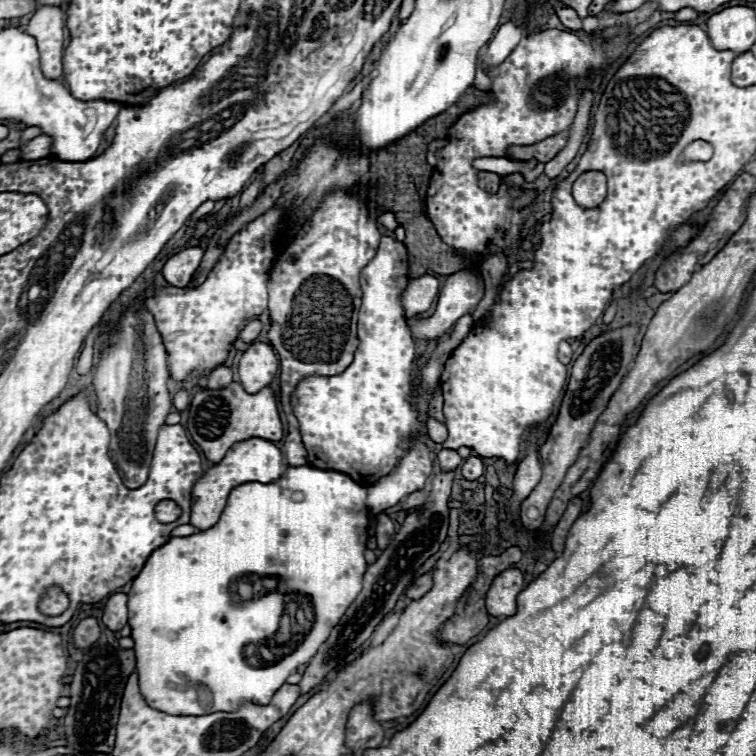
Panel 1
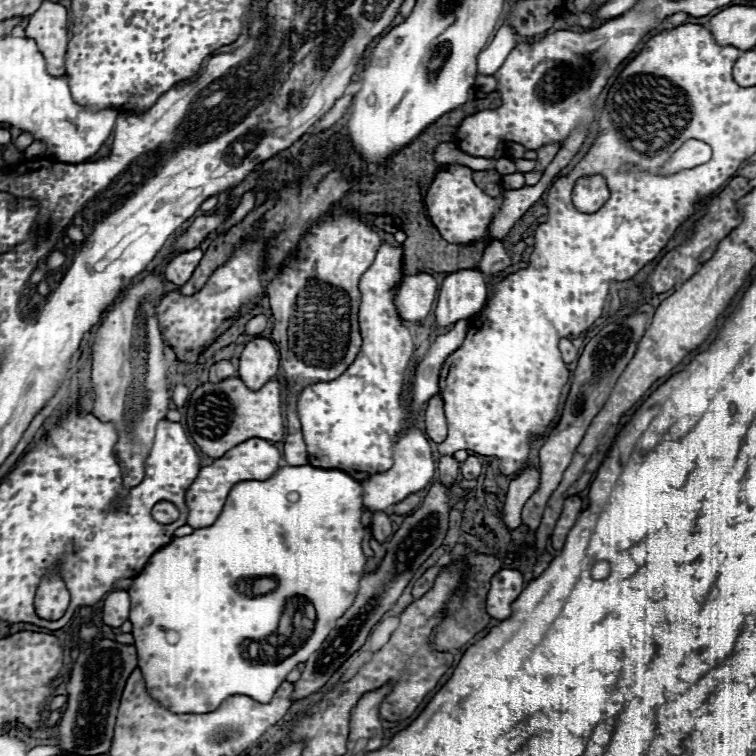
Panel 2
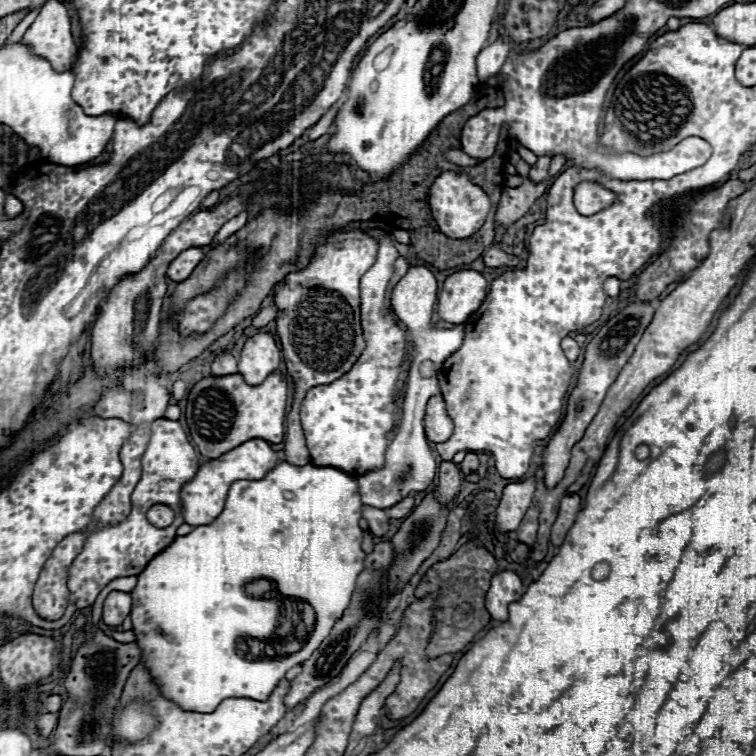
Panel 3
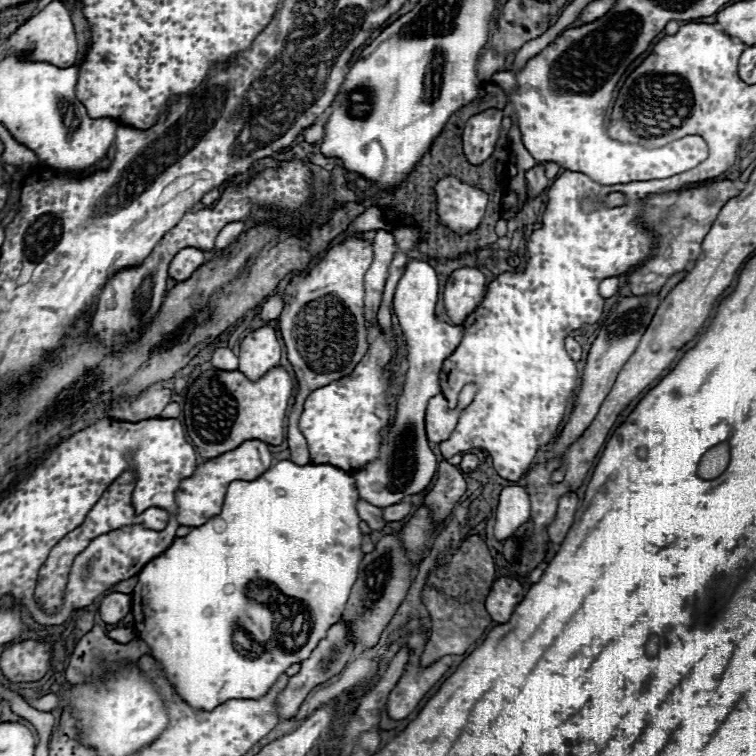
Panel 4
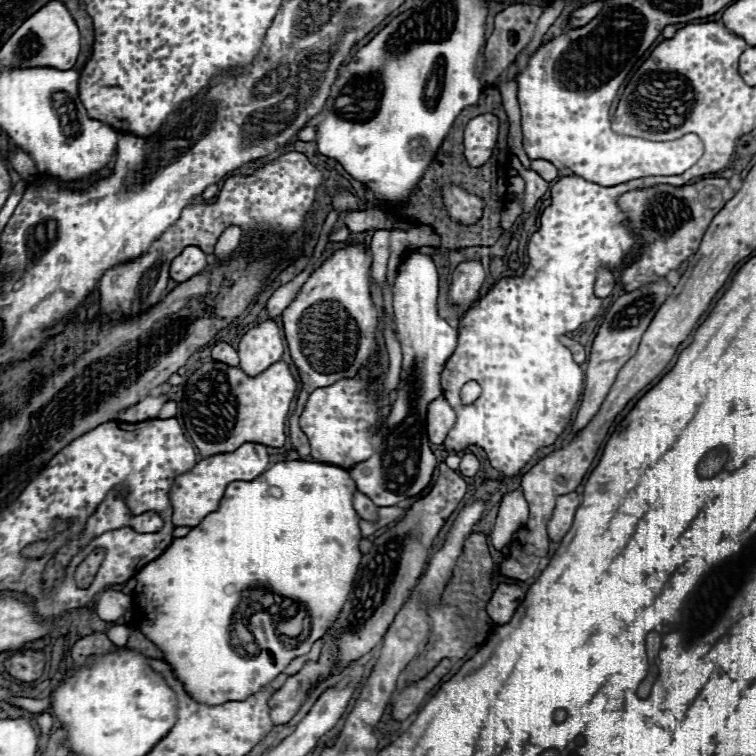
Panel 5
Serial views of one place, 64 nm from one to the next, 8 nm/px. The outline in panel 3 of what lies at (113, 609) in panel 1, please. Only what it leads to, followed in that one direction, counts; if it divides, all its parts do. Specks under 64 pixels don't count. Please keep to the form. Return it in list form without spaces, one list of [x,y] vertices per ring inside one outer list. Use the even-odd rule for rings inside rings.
[[[110,592],[108,598],[104,600],[102,608],[102,620],[110,626],[120,626],[122,620],[130,614],[130,594],[126,592]]]

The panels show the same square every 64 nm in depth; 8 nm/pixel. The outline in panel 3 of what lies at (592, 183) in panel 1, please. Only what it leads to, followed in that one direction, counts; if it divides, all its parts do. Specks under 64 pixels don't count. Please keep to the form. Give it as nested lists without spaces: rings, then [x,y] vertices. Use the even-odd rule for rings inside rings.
[[[582,182],[574,194],[574,204],[576,204],[578,212],[584,216],[593,215],[612,206],[614,200],[616,200],[614,192],[598,186],[598,184],[592,184],[592,182]]]

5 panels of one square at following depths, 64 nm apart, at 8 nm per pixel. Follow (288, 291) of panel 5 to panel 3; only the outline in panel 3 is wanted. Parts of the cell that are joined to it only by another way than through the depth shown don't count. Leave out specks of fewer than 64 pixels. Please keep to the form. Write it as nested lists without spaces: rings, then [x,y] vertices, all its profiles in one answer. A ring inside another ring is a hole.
[[[270,304],[270,306],[262,308],[262,310],[256,314],[256,318],[252,320],[252,326],[256,326],[256,328],[264,328],[270,320],[276,318],[276,314],[278,314],[278,308],[276,308],[274,304]]]

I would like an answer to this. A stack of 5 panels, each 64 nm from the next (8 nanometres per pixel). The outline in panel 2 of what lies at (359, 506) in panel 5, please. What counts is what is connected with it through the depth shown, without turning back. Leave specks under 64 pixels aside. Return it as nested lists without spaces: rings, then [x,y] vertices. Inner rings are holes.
[[[372,512],[370,530],[372,530],[372,536],[382,544],[392,534],[392,522],[384,512]]]

